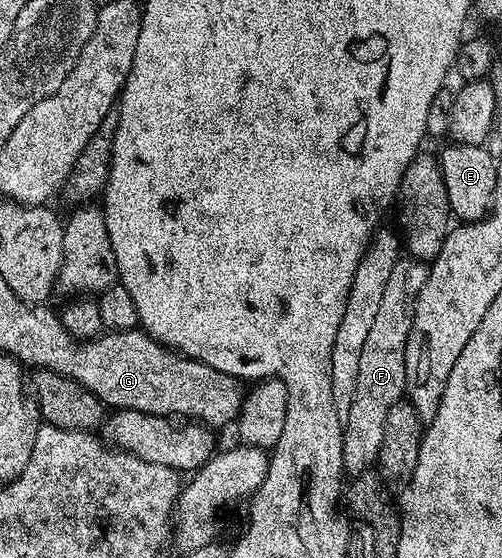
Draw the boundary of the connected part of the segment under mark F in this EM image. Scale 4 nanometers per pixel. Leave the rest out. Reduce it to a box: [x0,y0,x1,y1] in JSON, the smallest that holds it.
[343,255,429,474]

